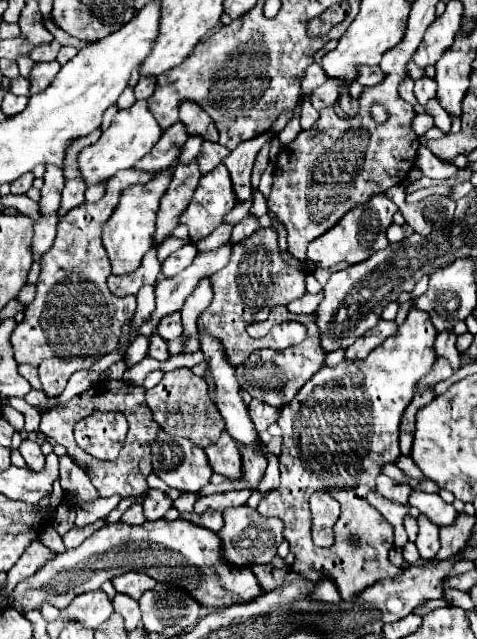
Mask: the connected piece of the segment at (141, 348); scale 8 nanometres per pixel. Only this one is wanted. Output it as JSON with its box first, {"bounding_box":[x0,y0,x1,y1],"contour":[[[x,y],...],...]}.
{"bounding_box":[125,337,149,367],"contour":[[[137,337],[135,339],[135,343],[129,347],[129,351],[127,351],[127,359],[125,355],[125,361],[127,361],[127,367],[132,367],[135,363],[138,363],[143,358],[146,357],[147,349],[149,347],[149,341],[147,341],[147,337]]]}

